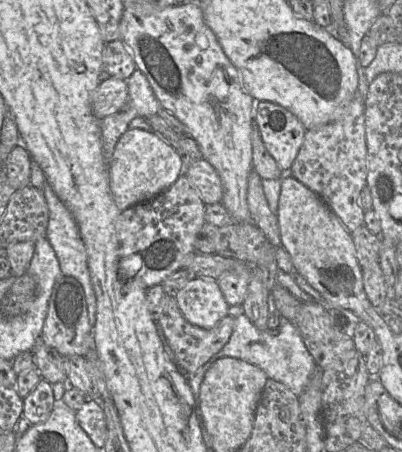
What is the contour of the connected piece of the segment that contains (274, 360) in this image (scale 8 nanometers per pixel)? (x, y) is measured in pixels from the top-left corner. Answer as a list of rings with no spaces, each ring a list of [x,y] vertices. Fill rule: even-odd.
[[[245,313],[235,319],[233,333],[226,345],[215,354],[206,364],[201,366],[196,373],[186,375],[188,384],[192,390],[196,412],[199,416],[199,395],[204,376],[210,366],[223,357],[240,359],[262,369],[268,378],[286,385],[295,395],[300,396],[309,383],[309,380],[317,368],[317,365],[309,353],[303,338],[296,325],[285,318],[280,318],[279,333],[276,336],[270,334],[270,330],[261,331],[247,318]]]

